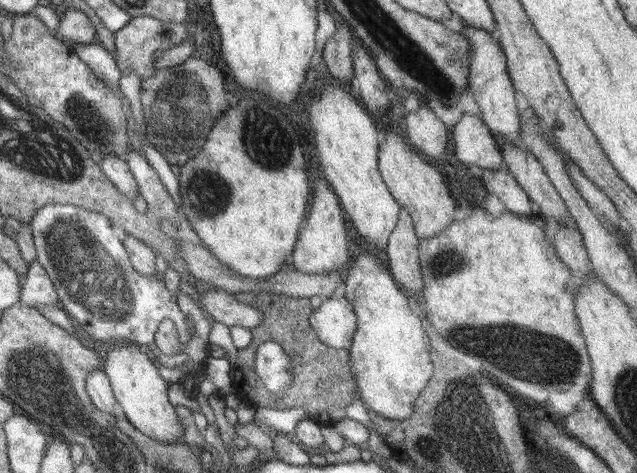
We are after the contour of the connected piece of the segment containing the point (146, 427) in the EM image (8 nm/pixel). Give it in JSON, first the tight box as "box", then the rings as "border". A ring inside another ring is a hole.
{"box":[104,342,184,444],"border":[[[116,342],[110,350],[104,352],[104,372],[110,376],[114,384],[114,392],[118,394],[118,404],[124,410],[124,416],[146,436],[166,442],[166,444],[176,444],[178,438],[184,436],[184,430],[180,426],[180,418],[176,414],[174,404],[168,398],[168,382],[158,374],[160,364],[156,362],[154,354],[128,344],[128,342]]]}

